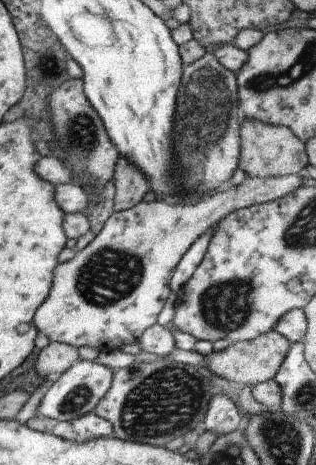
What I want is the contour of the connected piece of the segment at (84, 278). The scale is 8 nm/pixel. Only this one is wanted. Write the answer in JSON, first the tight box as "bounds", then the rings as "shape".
{"bounds":[33,173,300,350],"shape":[[[297,173],[279,177],[248,177],[236,186],[228,186],[225,192],[215,192],[205,200],[189,205],[172,205],[165,200],[138,203],[129,209],[115,211],[106,221],[102,231],[75,257],[56,267],[56,276],[44,304],[36,310],[33,318],[37,331],[45,334],[50,341],[72,345],[74,348],[89,346],[102,350],[114,350],[125,344],[134,344],[140,335],[158,322],[168,296],[170,281],[184,253],[212,229],[221,219],[238,209],[248,208],[281,197],[299,187],[300,176]]]}

